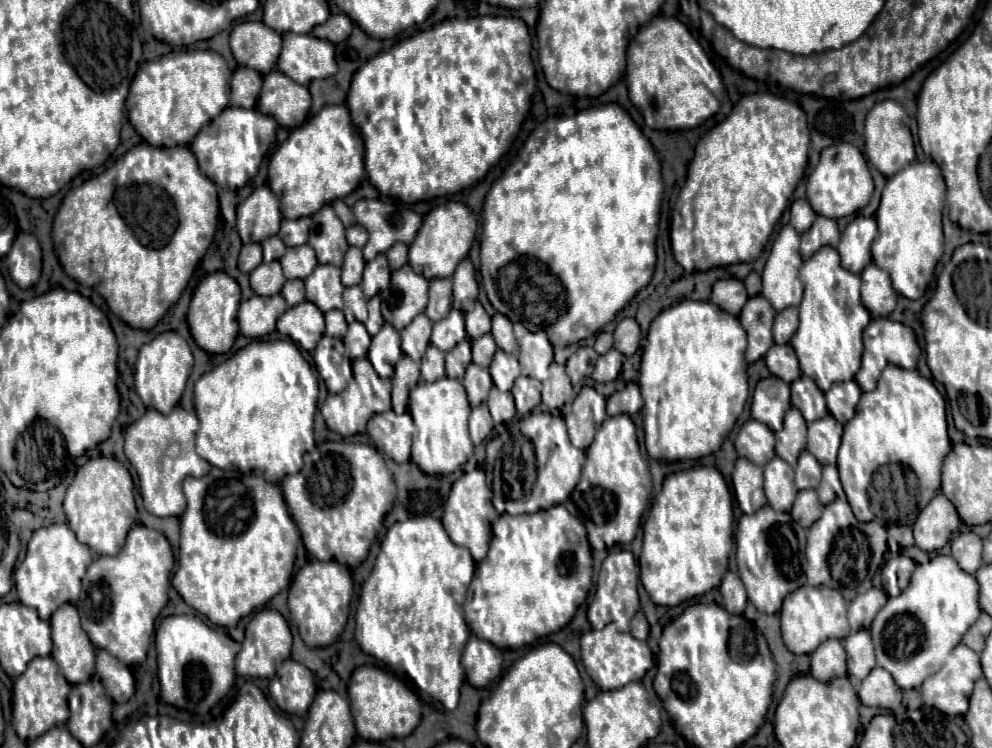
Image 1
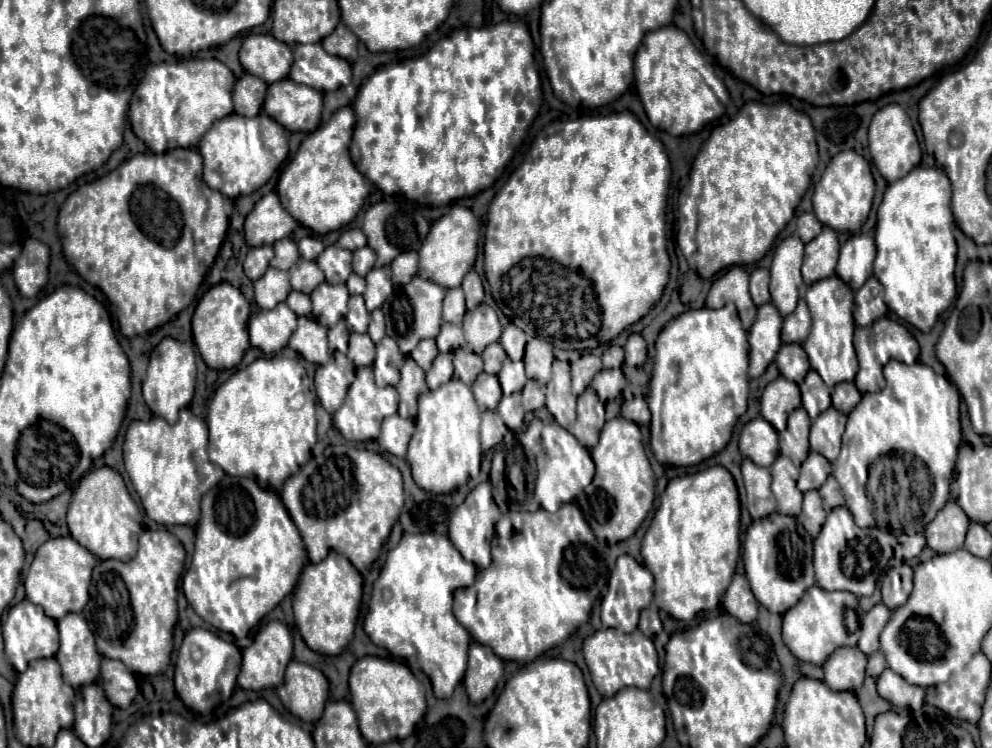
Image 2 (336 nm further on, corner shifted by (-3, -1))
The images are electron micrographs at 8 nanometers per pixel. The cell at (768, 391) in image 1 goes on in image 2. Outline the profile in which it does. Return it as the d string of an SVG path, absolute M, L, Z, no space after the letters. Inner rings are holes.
M778 376L762 392L760 414L778 432L782 432L786 428L786 418L790 416L790 412L794 412L800 406L802 402L800 402L798 386L790 380L784 380L784 376Z

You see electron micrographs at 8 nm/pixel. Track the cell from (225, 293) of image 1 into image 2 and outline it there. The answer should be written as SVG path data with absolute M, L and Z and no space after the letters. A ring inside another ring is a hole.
M220 282L212 286L196 306L192 318L192 334L194 344L204 358L204 362L214 370L226 370L240 364L244 352L250 348L248 342L248 316L250 316L250 302L244 294L228 282Z

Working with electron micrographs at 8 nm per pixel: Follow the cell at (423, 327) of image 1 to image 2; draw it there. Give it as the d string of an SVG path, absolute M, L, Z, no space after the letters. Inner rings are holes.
M420 340L420 344L412 350L410 354L416 364L422 368L422 370L428 370L434 362L434 358L438 356L438 348L436 348L436 342L434 340Z

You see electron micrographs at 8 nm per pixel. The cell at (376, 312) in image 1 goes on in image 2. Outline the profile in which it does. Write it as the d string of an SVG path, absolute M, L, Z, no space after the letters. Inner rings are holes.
M380 310L372 312L372 320L368 326L368 336L372 338L374 344L380 344L380 340L384 338L384 314Z

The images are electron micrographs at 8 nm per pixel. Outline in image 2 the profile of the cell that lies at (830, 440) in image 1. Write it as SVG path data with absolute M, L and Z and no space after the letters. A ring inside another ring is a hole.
M828 408L822 412L810 428L810 450L820 452L824 458L834 462L840 454L842 434L846 426L846 414L836 408Z

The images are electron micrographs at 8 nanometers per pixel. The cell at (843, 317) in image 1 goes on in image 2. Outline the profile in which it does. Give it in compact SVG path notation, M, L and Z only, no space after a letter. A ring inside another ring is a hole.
M830 276L830 278L818 280L816 284L808 286L806 304L812 314L812 330L802 346L808 352L810 366L822 376L822 380L830 388L840 382L854 380L854 376L858 372L858 360L856 360L856 352L852 346L854 292L838 276Z

